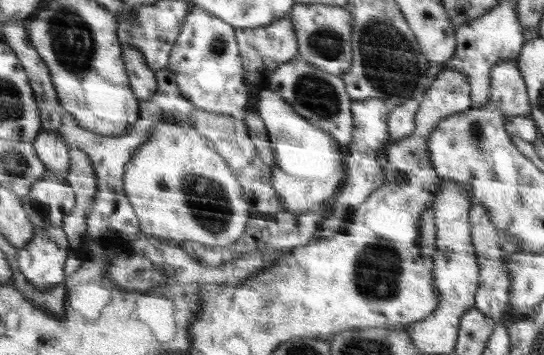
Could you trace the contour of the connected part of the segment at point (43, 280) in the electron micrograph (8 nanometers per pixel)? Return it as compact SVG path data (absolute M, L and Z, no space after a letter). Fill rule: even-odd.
M35 226L35 238L27 245L26 249L17 251L17 262L20 272L26 280L37 290L52 290L56 284L65 282L64 267L70 251L70 240L61 227L40 228Z

